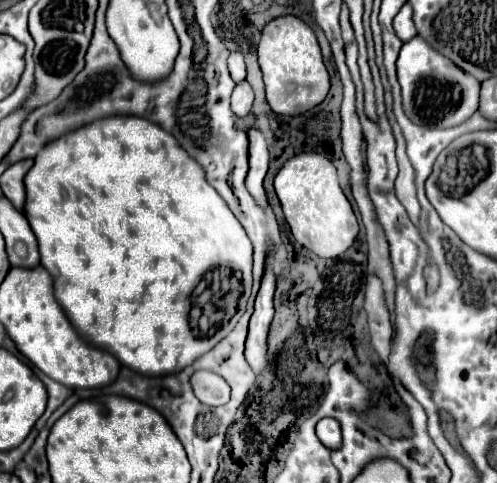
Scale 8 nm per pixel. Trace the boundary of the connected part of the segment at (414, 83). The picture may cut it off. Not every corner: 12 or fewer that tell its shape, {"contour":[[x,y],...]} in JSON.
{"contour":[[412,38],[396,60],[406,116],[452,128],[480,82]]}

